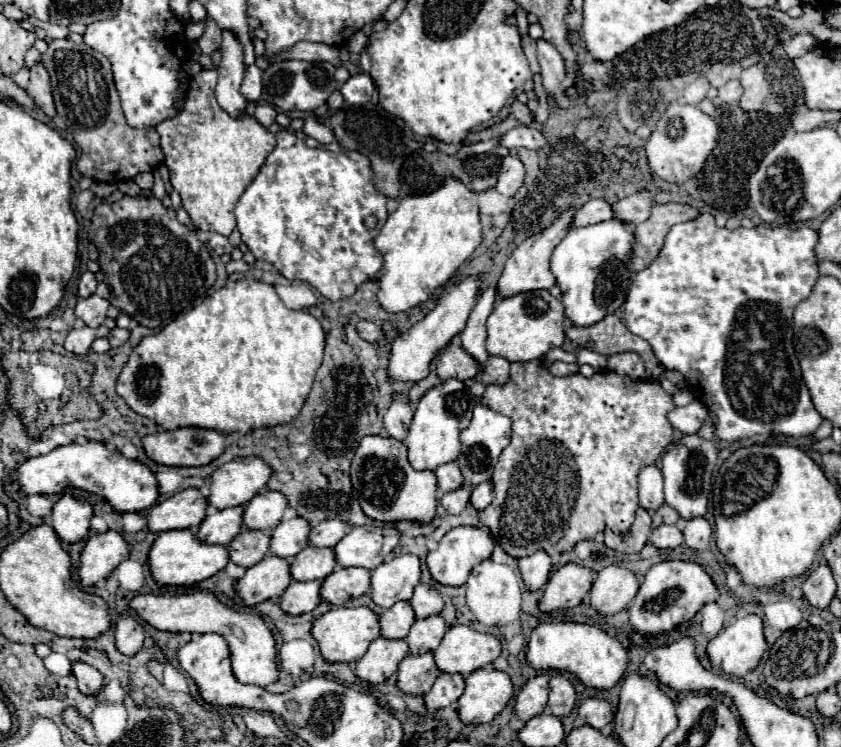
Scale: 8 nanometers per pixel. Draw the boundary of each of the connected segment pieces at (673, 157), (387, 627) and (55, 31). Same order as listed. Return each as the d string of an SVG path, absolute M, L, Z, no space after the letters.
M672 102L662 114L662 118L656 122L646 142L648 166L656 172L660 180L670 184L684 184L704 168L708 154L716 146L716 138L718 138L718 126L708 114L704 114L696 106Z
M396 602L392 608L380 614L380 636L388 640L404 638L414 620L416 616L410 602Z
M32 20L36 28L42 28L48 38L66 38L68 36L68 28L58 26L58 24L50 24L50 22L40 22L40 20Z

